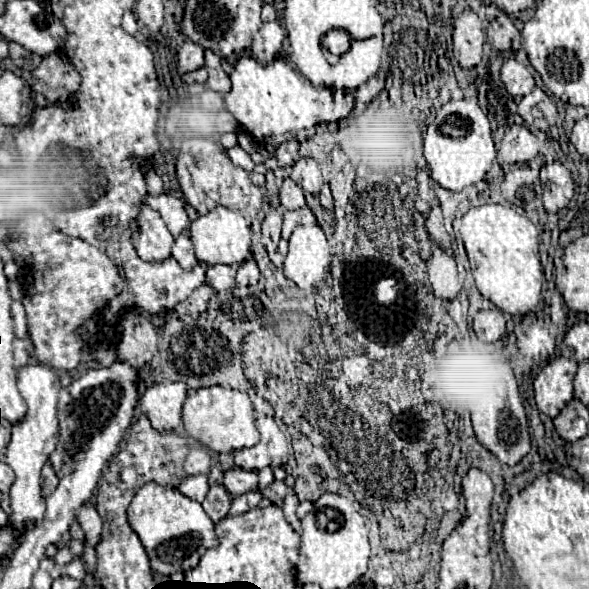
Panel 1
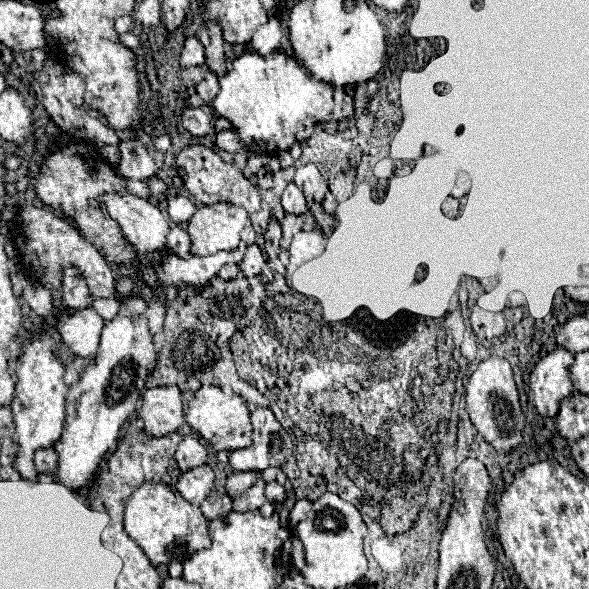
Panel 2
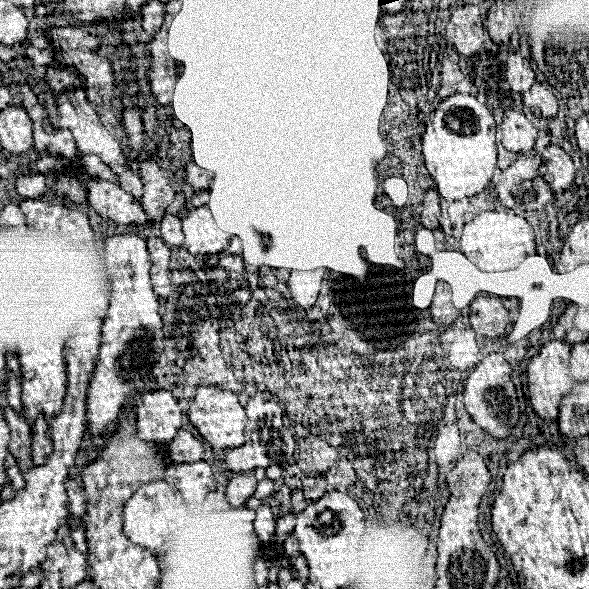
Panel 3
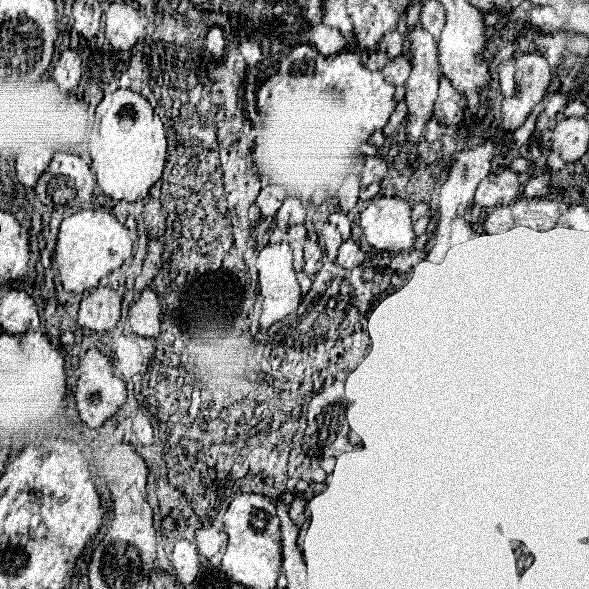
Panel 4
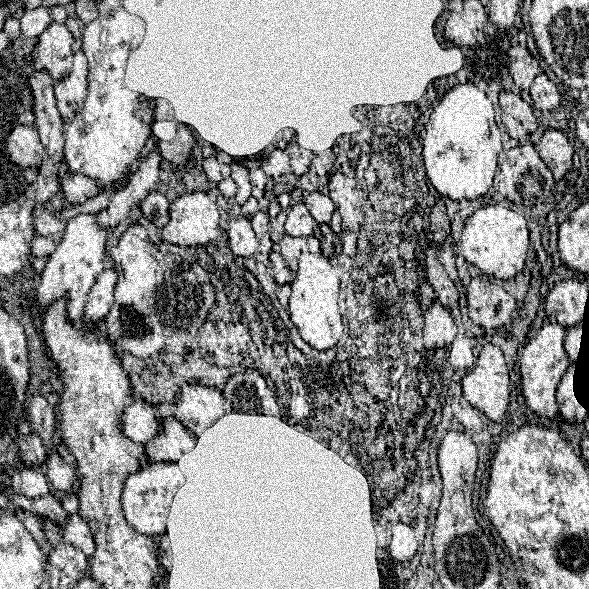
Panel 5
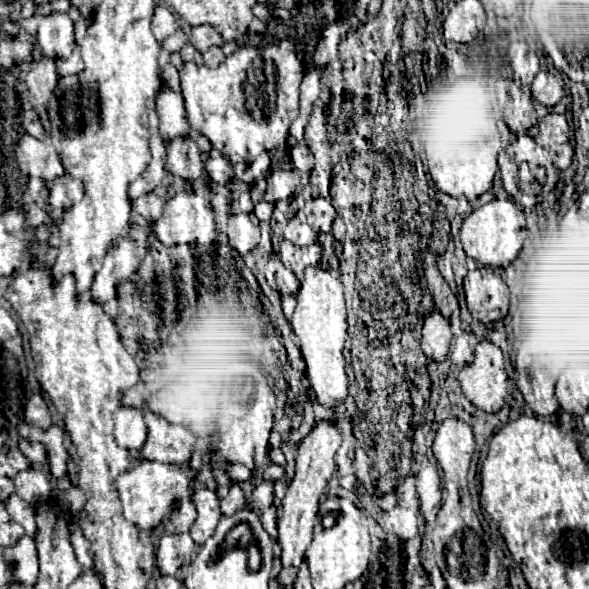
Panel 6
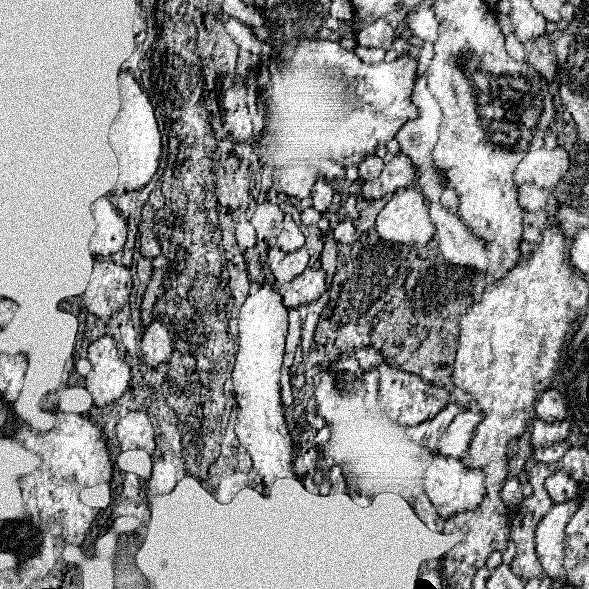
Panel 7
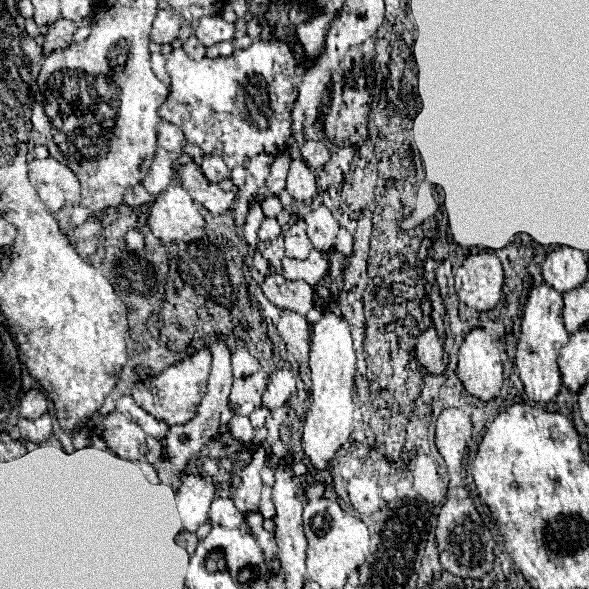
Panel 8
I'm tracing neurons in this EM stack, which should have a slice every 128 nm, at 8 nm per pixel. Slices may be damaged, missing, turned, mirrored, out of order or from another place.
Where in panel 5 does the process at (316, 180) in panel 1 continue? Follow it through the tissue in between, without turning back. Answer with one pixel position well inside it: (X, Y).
(321, 206)

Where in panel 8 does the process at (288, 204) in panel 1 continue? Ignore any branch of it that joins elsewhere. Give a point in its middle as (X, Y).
(298, 246)

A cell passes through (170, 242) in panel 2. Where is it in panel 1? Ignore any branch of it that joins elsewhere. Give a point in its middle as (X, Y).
(183, 249)

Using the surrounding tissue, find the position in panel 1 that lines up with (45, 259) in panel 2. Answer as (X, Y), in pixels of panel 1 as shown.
(45, 259)

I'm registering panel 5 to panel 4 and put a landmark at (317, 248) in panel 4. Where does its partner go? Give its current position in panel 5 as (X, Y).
(271, 248)

